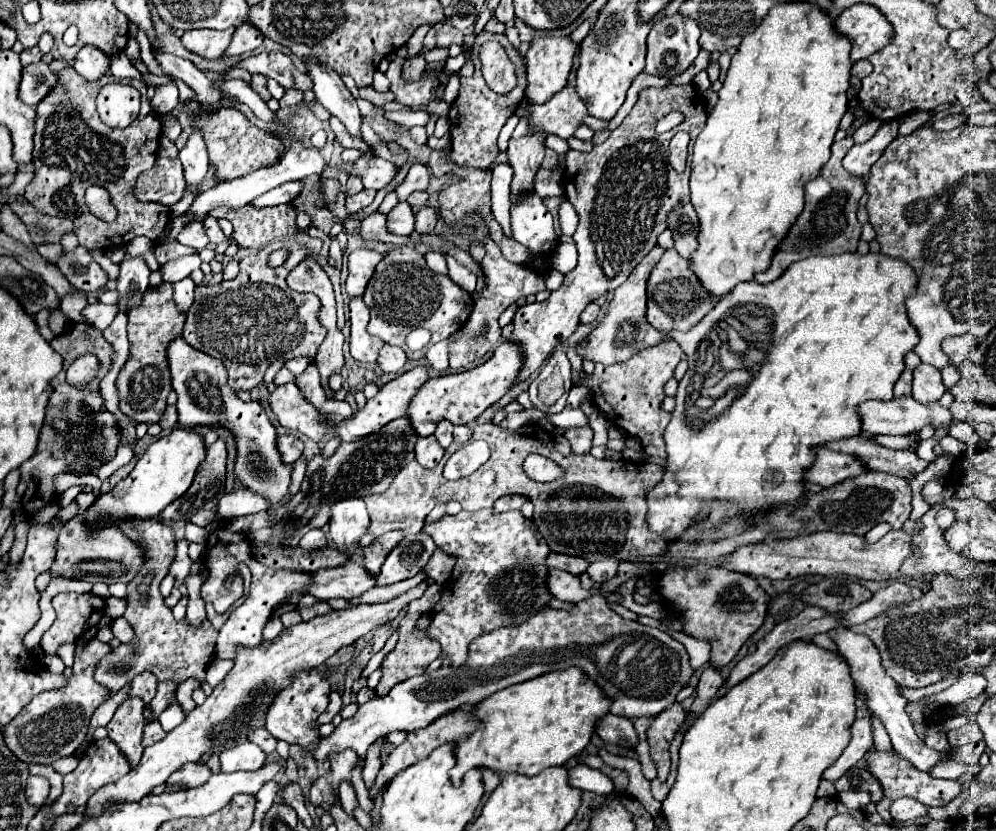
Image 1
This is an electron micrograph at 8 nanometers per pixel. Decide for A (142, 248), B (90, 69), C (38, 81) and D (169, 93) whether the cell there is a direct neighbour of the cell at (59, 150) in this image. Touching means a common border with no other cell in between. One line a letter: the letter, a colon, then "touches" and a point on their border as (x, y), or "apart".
A: touches (138, 236)
B: touches (84, 78)
C: touches (50, 90)
D: touches (152, 108)

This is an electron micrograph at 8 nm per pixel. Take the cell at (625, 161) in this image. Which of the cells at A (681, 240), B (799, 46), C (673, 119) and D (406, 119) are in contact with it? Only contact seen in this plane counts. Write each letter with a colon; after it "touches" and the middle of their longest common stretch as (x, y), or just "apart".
A: touches (672, 210)
B: touches (691, 159)
C: touches (669, 129)
D: apart

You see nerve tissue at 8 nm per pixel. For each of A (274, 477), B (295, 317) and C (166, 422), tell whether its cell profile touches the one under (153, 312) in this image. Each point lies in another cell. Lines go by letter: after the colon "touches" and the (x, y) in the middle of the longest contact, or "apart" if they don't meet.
A: touches (168, 361)
B: touches (183, 326)
C: touches (162, 414)

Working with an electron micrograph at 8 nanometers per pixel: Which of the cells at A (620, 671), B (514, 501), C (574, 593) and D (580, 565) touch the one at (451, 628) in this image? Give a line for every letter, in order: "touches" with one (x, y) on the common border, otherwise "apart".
A: touches (496, 630)
B: touches (504, 510)
C: touches (548, 584)
D: touches (546, 560)

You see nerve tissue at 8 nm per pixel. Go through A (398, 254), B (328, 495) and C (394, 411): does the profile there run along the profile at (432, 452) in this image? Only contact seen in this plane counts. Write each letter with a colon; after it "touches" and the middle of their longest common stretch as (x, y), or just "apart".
A: apart
B: touches (414, 447)
C: apart

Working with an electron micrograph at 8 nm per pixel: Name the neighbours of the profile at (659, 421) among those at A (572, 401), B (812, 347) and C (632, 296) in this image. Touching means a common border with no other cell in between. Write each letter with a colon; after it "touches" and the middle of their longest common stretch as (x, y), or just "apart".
A: touches (587, 388)
B: touches (664, 438)
C: touches (634, 354)

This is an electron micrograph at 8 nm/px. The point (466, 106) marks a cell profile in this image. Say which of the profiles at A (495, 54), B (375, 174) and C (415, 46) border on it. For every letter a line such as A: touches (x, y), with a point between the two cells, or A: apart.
A: touches (507, 58)
B: apart
C: apart

